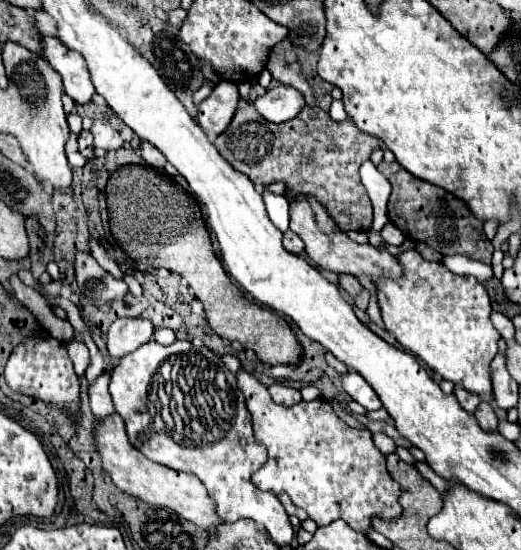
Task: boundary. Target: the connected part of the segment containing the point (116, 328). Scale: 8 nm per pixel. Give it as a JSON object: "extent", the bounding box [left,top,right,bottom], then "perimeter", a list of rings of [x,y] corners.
{"extent":[106,317,154,359],"perimeter":[[[140,317],[118,319],[110,325],[106,333],[106,345],[110,355],[120,359],[132,353],[134,349],[138,349],[140,345],[144,345],[146,341],[150,341],[152,333],[154,333],[154,327],[146,319],[140,319]]]}

